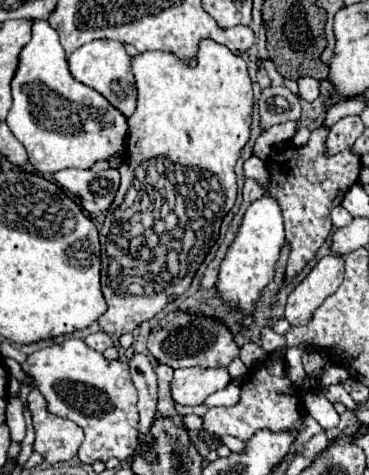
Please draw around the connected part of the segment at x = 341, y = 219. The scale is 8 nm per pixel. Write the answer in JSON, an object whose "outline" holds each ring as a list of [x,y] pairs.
{"outline":[[[337,206],[337,208],[331,210],[331,220],[333,220],[335,228],[343,228],[343,226],[347,226],[353,220],[353,216],[343,206]]]}

